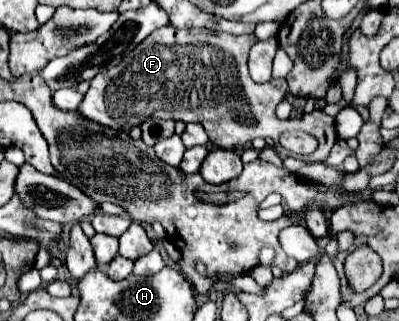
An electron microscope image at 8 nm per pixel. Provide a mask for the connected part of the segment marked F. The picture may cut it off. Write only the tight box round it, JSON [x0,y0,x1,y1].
[80,26,336,164]

